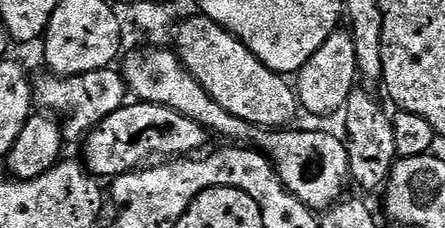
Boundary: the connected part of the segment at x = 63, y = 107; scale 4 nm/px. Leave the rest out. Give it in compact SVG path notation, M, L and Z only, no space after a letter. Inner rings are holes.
M116 66L99 68L77 76L43 75L38 78L36 76L34 80L35 103L49 114L55 114L60 118L68 116L68 121L65 119L62 124L64 139L68 142L83 141L93 128L97 128L102 121L125 107L130 96L128 84L124 81L124 73Z

